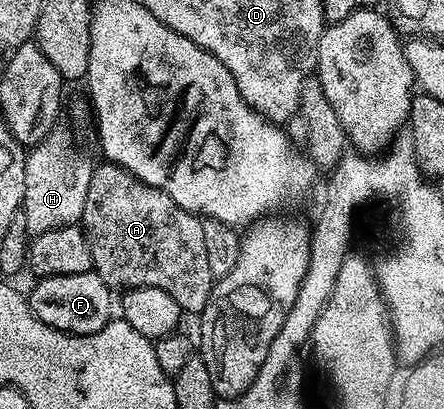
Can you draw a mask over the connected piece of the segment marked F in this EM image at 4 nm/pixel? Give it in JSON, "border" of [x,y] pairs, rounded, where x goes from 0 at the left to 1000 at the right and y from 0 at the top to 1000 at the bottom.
{"border":[[[207,663],[196,670],[99,675],[63,714],[61,738],[74,770],[101,792],[167,819],[221,812],[250,775],[250,707]]]}

